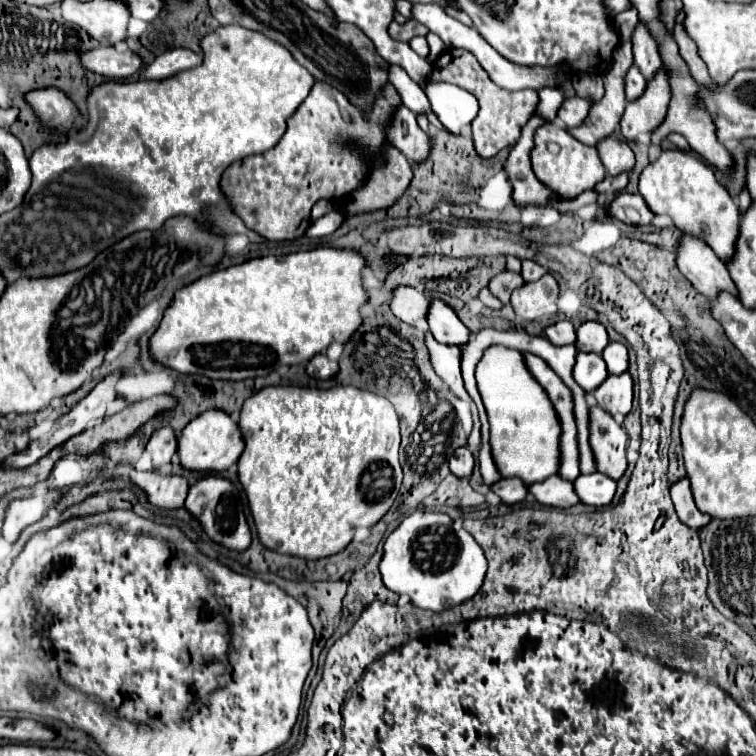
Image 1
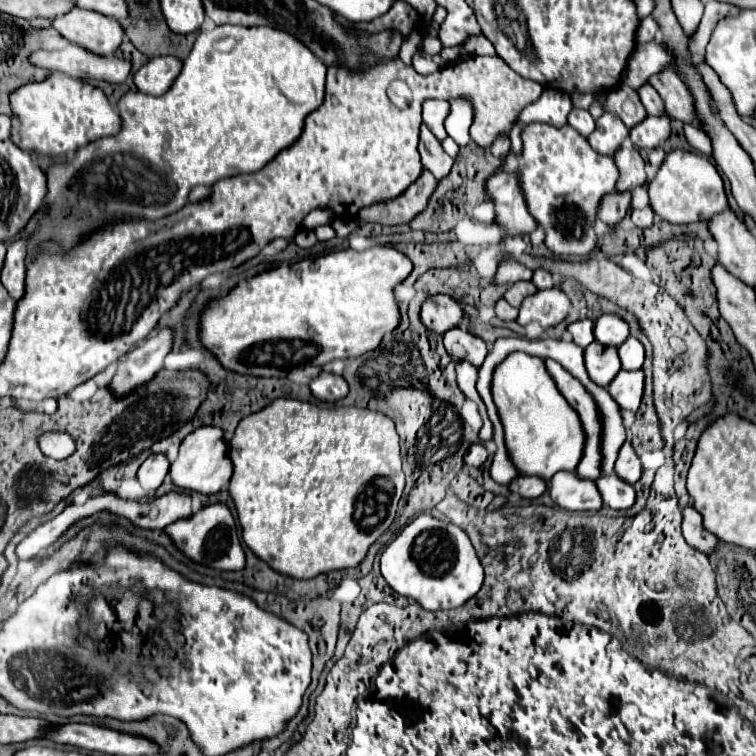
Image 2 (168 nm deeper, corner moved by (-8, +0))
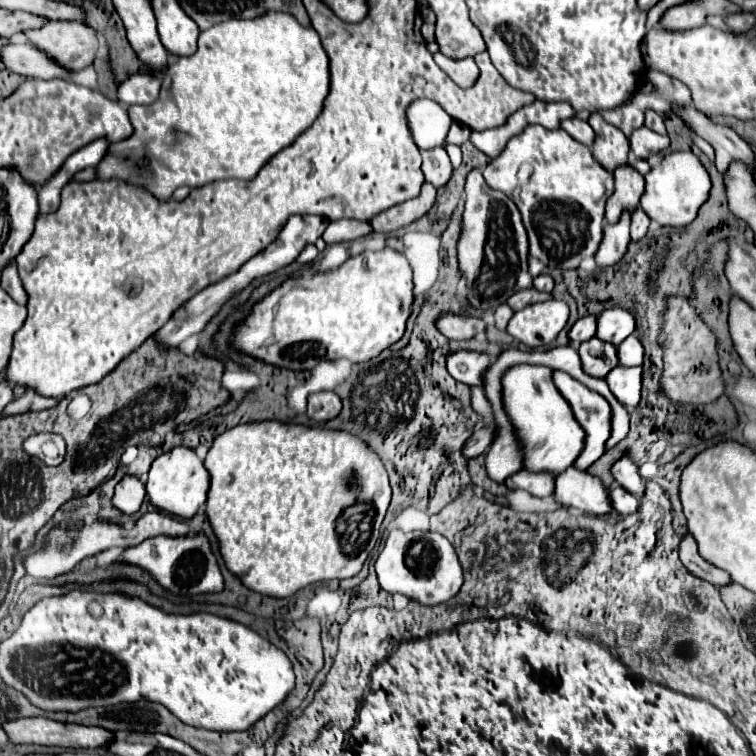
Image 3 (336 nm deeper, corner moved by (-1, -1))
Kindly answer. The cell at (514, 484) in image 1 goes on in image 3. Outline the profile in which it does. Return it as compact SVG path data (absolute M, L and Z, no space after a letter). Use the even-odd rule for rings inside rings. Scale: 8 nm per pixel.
M520 470L516 474L512 474L504 484L510 490L528 490L532 496L536 498L546 498L554 494L554 480L556 474L550 472L530 472L530 470Z

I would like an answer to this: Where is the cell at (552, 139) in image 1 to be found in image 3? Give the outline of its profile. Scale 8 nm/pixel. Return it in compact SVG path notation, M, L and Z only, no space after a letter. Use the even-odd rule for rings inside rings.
M532 124L506 144L502 154L484 168L484 178L490 188L504 192L518 206L524 228L530 240L530 256L538 258L548 268L574 270L586 256L598 252L602 230L604 230L604 206L606 198L614 192L614 176L604 170L592 156L590 148L576 142L562 128L546 130L544 126Z

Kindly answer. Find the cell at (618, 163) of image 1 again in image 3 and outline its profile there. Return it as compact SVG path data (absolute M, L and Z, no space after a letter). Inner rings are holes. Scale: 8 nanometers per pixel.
M622 166L614 172L616 192L608 198L606 220L610 224L618 222L622 212L634 212L638 208L640 196L644 194L644 178L632 166Z

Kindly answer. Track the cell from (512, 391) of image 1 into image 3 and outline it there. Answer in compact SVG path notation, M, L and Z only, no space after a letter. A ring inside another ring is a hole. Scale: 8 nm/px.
M520 364L516 368L510 368L502 378L502 398L526 452L526 470L548 470L552 474L560 474L574 464L584 448L586 434L576 422L570 404L554 386L550 368L532 364Z

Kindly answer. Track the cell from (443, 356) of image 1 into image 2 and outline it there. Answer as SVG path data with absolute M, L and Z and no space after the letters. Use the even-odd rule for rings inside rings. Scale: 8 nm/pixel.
M459 361L457 363L459 389L463 389L463 393L467 397L471 397L473 401L481 401L475 391L475 381L477 381L477 369L473 369L473 365L469 365L469 361Z

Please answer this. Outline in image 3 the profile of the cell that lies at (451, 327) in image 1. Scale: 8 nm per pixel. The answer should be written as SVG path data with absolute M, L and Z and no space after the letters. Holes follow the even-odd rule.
M464 350L450 354L446 360L450 376L466 386L484 386L484 374L490 364L490 356Z

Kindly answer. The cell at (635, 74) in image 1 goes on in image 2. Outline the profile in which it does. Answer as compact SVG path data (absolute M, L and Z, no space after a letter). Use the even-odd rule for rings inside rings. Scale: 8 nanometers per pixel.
M645 83L645 85L641 85L641 89L637 89L637 93L639 93L641 103L649 115L661 115L663 113L663 101L661 101L659 93L653 89L653 85Z

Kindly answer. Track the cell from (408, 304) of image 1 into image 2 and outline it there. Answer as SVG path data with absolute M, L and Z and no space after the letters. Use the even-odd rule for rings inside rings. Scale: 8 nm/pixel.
M429 295L419 311L421 323L435 333L445 333L465 321L465 313L449 295Z

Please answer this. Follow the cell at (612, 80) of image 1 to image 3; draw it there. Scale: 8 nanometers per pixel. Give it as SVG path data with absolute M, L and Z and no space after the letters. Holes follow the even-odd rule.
M592 114L588 118L588 124L596 132L596 140L592 144L594 158L608 170L614 172L618 166L628 164L628 152L630 144L624 132L612 124L608 124L600 114Z

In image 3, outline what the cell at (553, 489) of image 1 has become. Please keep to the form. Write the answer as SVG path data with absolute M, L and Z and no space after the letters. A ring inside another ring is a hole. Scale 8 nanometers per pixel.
M568 468L556 476L554 500L562 506L590 512L592 516L606 516L612 512L610 496L602 480L576 468Z

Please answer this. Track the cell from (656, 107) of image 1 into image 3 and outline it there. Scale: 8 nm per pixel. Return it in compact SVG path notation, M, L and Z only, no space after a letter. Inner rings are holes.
M646 126L634 130L628 140L630 140L632 152L642 160L646 160L646 156L650 156L654 152L662 152L662 150L666 150L670 146L670 138L668 136L660 136L660 134L652 132Z

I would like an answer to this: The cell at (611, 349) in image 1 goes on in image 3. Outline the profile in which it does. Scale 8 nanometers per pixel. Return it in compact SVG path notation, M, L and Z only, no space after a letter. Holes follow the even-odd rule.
M632 334L618 346L618 360L622 366L642 366L644 348L640 340Z

